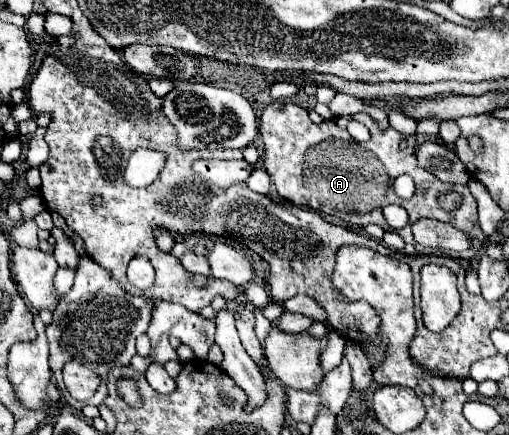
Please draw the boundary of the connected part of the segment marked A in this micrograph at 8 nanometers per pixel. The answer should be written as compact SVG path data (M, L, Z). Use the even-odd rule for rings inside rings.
M274 101L264 109L258 121L258 129L264 141L264 167L272 177L272 183L276 185L280 197L298 207L312 209L320 215L334 215L350 225L364 227L368 223L376 223L384 231L392 231L392 227L384 221L384 215L380 211L382 207L378 205L396 203L402 205L410 217L408 227L396 231L402 237L412 237L408 229L414 221L422 217L442 219L470 235L482 231L478 223L476 201L470 195L468 185L442 183L432 173L426 173L416 163L416 145L418 145L416 135L406 137L392 127L382 131L368 113L356 113L354 117L332 117L330 121L316 125L310 121L308 111L302 109L300 105ZM350 119L358 119L370 129L368 141L358 143L350 137L350 133L346 131L346 123ZM404 173L410 175L416 185L416 193L408 201L400 199L392 191L394 179ZM448 191L458 191L462 195L462 205L452 213L442 211L436 203L438 197Z

